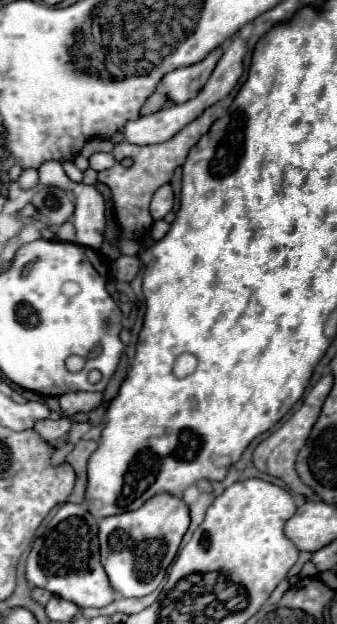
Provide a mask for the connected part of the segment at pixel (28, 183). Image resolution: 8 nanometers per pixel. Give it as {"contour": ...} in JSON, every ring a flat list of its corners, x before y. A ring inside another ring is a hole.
{"contour":[[25,170,25,172,19,176,17,184,19,184,19,188,23,188,23,190,35,188,35,186,39,184,39,180,37,180,37,170]]}

